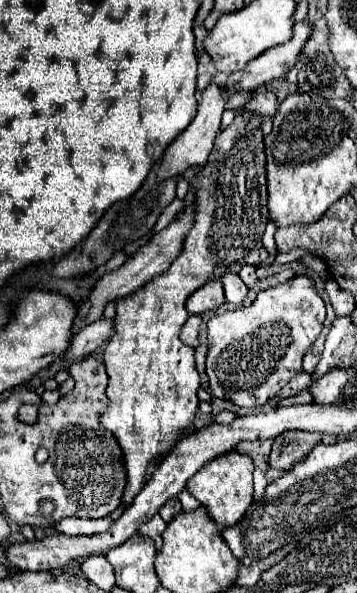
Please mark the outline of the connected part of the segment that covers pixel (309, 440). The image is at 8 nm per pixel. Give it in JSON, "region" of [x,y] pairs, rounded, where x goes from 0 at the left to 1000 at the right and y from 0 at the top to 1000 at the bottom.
{"region":[[[804,727],[770,737],[765,757],[754,767],[754,784],[776,791],[815,791],[838,781],[888,747],[938,747],[955,737],[927,737],[905,730],[866,730],[866,727]]]}

